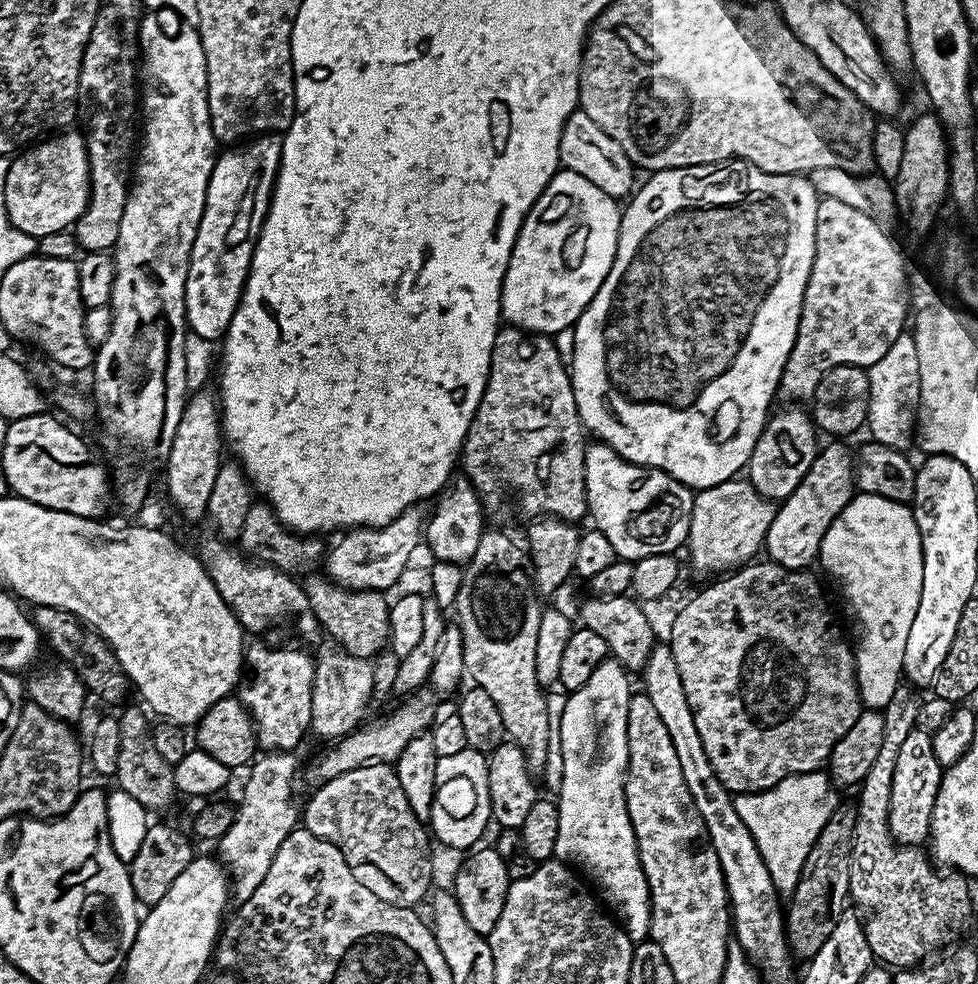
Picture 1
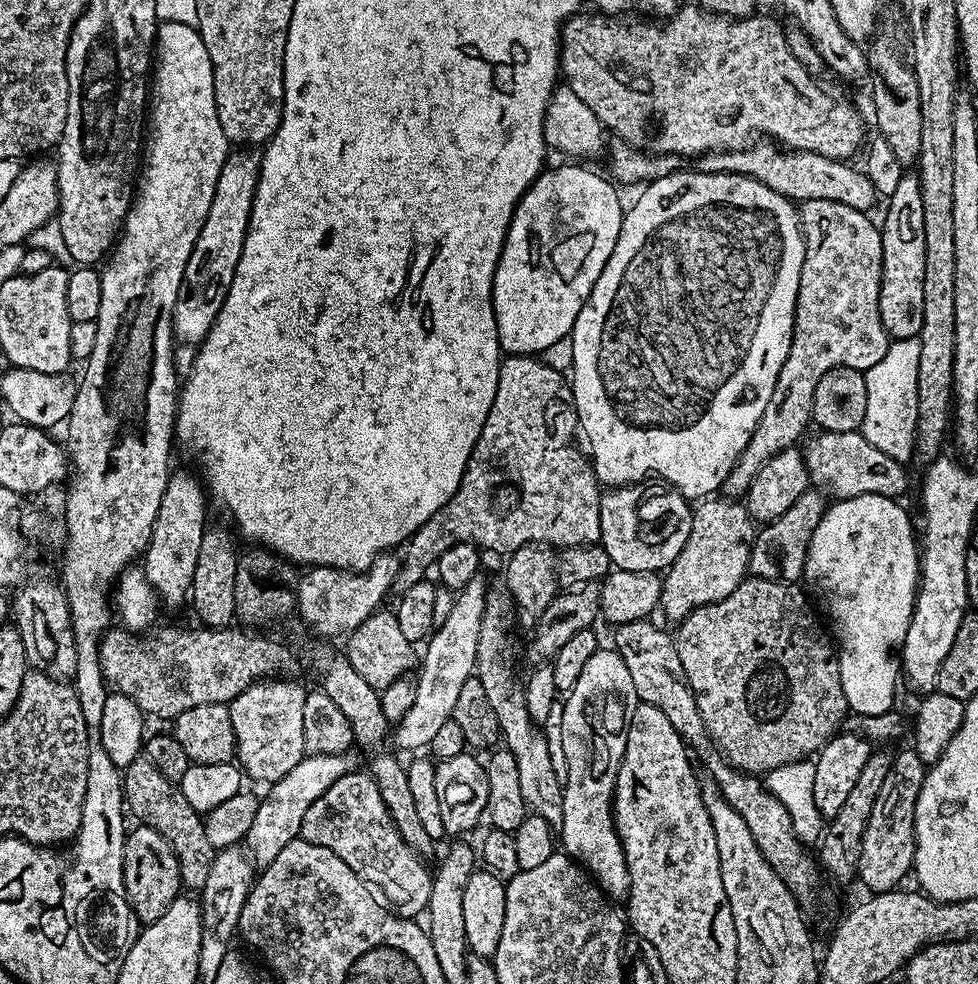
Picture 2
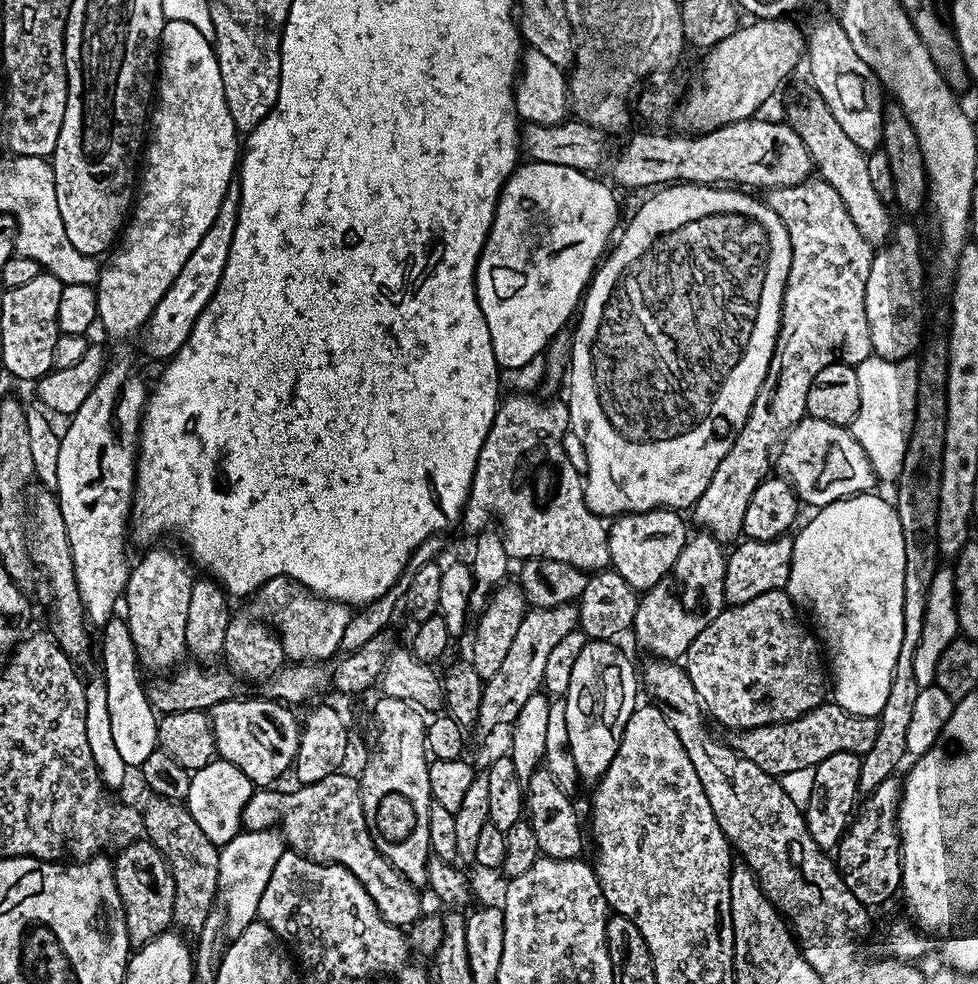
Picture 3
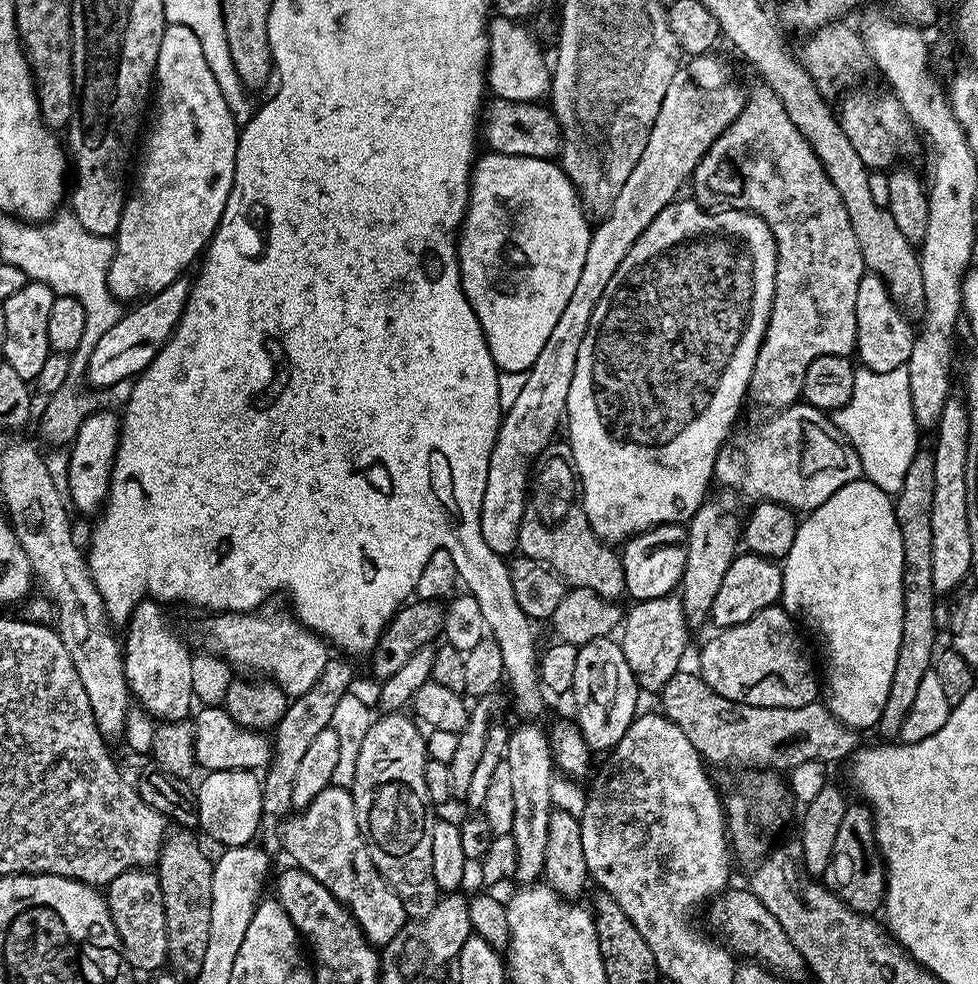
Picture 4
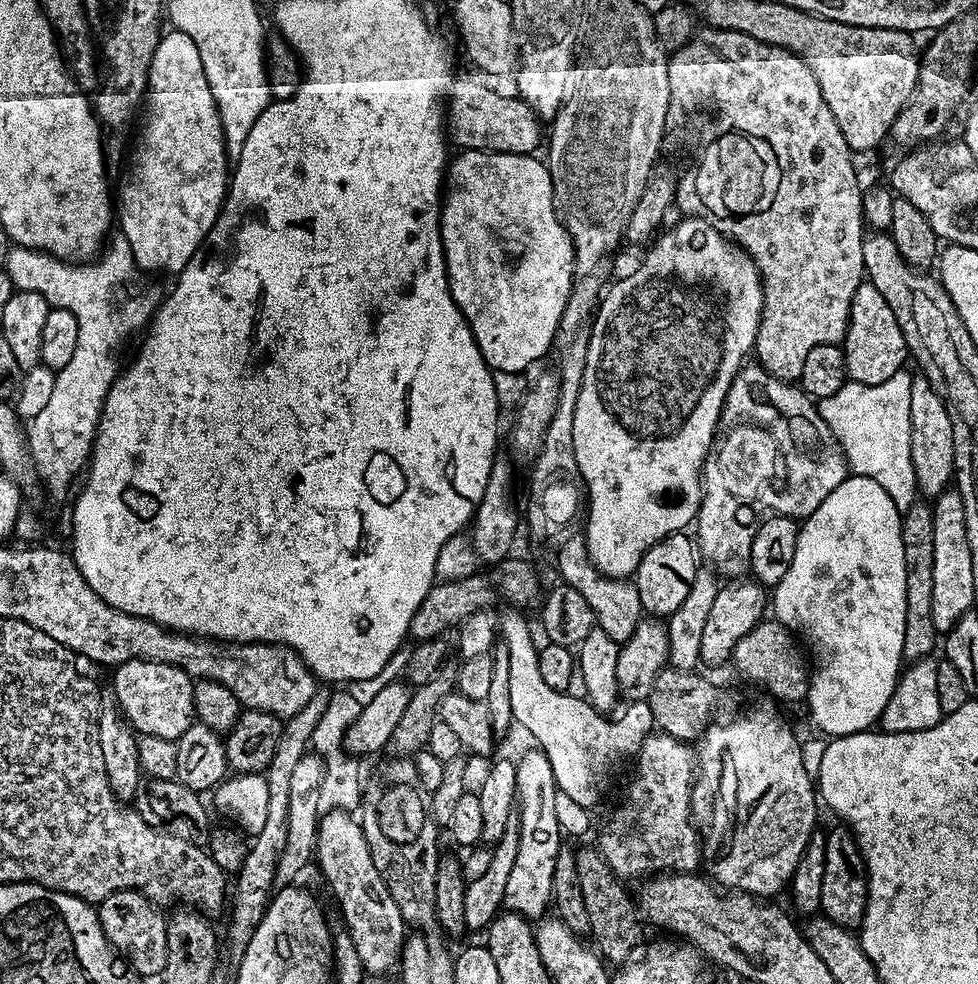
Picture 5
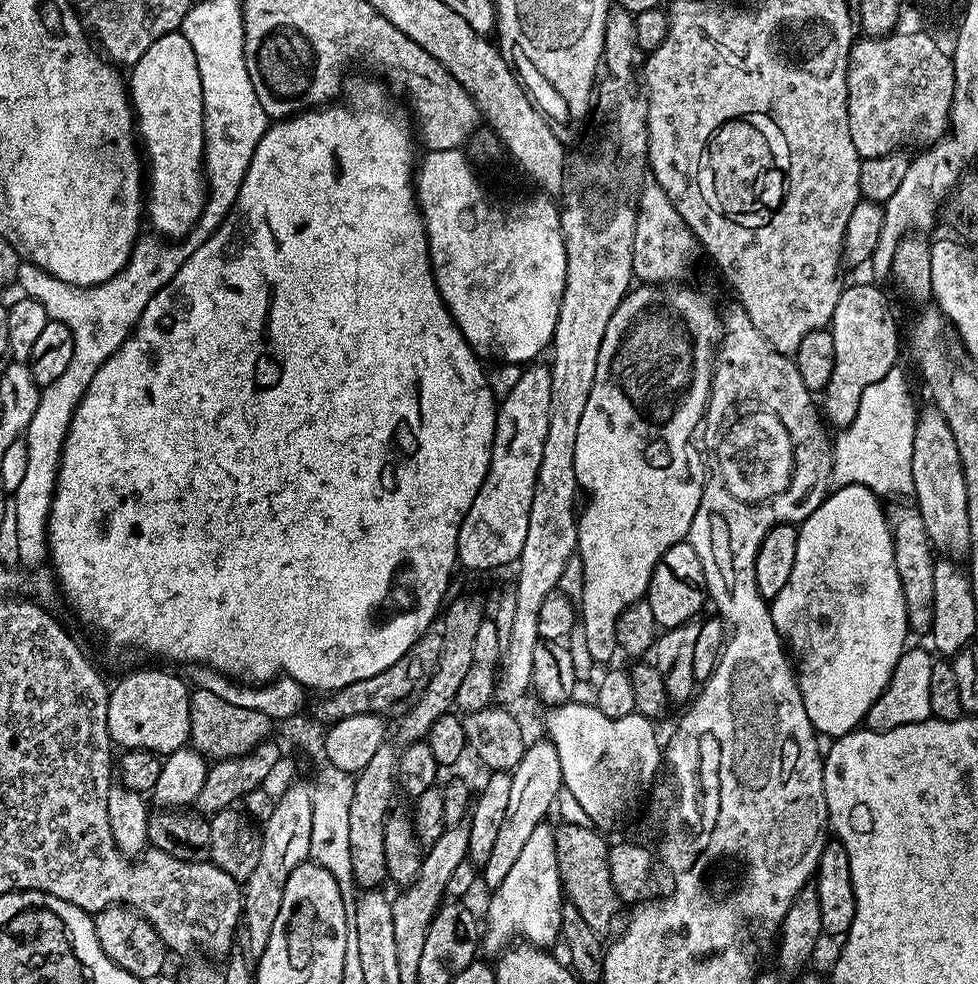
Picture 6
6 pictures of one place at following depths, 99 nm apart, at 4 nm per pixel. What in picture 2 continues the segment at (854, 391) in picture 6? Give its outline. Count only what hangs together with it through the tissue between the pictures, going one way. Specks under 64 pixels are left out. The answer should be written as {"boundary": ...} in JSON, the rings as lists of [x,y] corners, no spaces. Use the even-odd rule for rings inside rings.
{"boundary":[[[905,171],[898,190],[887,197],[888,213],[882,223],[882,274],[878,314],[892,340],[919,337],[922,330],[922,278],[926,278],[926,234],[922,230],[922,194],[915,171]]]}

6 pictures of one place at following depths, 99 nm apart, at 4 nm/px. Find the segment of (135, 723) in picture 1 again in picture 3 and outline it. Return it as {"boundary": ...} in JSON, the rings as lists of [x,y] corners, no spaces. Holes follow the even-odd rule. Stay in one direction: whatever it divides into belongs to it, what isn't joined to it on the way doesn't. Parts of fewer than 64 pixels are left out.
{"boundary":[[[159,798],[149,801],[149,804],[142,808],[142,832],[168,863],[172,875],[172,916],[182,927],[189,928],[192,934],[199,933],[206,920],[206,914],[213,907],[215,900],[212,899],[215,896],[217,899],[218,896],[220,848],[212,844],[206,834],[202,834],[198,822],[194,822],[183,803]]]}

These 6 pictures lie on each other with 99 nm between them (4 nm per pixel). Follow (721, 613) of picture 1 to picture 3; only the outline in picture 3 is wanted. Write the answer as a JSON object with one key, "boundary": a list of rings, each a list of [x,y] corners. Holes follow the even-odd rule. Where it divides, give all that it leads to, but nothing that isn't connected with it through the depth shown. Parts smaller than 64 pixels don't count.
{"boundary":[[[775,588],[766,594],[758,594],[758,598],[750,598],[750,602],[742,602],[741,604],[733,604],[725,607],[724,612],[718,614],[718,618],[714,618],[714,622],[707,624],[702,630],[702,634],[698,634],[698,638],[694,638],[694,642],[689,646],[686,653],[686,661],[688,660],[688,664],[686,663],[686,671],[690,682],[694,682],[694,690],[698,694],[701,705],[703,705],[707,715],[713,721],[716,719],[724,728],[745,728],[745,730],[751,730],[761,728],[767,724],[785,724],[787,720],[798,718],[810,710],[814,710],[819,704],[825,703],[826,660],[822,655],[822,644],[810,631],[809,625],[807,623],[804,625],[800,619],[802,619],[801,613],[798,611],[796,603],[788,596],[787,591]]]}

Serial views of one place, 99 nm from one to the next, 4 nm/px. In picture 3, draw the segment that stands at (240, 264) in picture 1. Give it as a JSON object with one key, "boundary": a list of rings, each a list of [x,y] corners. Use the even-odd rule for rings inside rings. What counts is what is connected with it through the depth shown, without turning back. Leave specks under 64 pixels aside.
{"boundary":[[[233,186],[228,189],[226,198],[218,210],[218,218],[214,218],[214,226],[210,226],[210,230],[202,234],[202,242],[194,246],[194,254],[186,258],[186,266],[178,270],[178,278],[174,278],[170,290],[162,294],[162,302],[154,306],[154,314],[149,318],[142,332],[144,344],[154,359],[167,362],[176,356],[178,350],[182,350],[186,338],[190,338],[190,330],[194,330],[194,322],[198,322],[198,314],[206,310],[226,270],[226,258],[230,258],[230,242],[234,238],[239,205],[240,189]]]}

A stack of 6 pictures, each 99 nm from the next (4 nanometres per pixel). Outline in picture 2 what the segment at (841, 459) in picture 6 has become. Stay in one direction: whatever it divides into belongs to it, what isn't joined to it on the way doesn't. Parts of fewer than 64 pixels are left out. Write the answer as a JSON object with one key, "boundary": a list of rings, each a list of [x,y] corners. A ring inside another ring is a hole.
{"boundary":[[[917,338],[892,340],[886,354],[864,373],[866,378],[866,418],[859,431],[870,446],[878,446],[882,454],[890,454],[902,465],[913,459],[918,426],[918,357],[922,346]]]}

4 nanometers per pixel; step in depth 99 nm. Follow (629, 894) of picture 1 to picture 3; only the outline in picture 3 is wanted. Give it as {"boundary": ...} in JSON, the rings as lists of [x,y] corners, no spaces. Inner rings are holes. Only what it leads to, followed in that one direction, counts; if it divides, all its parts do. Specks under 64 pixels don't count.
{"boundary":[[[589,640],[586,646],[582,646],[582,654],[578,654],[578,659],[574,661],[574,674],[570,674],[570,686],[568,687],[568,695],[563,697],[564,704],[564,732],[568,735],[568,752],[572,755],[572,764],[576,767],[576,772],[584,780],[595,782],[606,774],[606,770],[610,766],[610,762],[614,762],[614,754],[618,754],[618,746],[622,742],[622,734],[626,730],[626,722],[630,722],[630,714],[638,707],[638,699],[636,700],[636,684],[638,688],[638,668],[632,665],[632,660],[617,645],[610,640]]]}

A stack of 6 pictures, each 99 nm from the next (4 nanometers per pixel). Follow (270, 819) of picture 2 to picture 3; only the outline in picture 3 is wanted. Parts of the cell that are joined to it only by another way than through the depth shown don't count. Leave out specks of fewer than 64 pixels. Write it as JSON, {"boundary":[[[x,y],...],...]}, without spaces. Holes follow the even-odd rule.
{"boundary":[[[270,826],[258,831],[242,830],[230,842],[221,845],[218,890],[222,893],[222,900],[224,896],[226,904],[224,931],[227,939],[231,940],[242,934],[243,930],[258,918],[257,910],[262,893],[274,874],[275,863],[285,850],[283,833]]]}

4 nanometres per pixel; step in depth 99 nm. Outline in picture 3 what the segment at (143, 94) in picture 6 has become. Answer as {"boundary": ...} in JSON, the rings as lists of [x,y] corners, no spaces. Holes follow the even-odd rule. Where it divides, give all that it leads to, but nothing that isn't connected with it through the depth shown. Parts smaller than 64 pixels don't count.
{"boundary":[[[165,20],[158,45],[158,83],[154,88],[150,131],[142,152],[142,171],[138,176],[134,207],[118,247],[107,257],[108,265],[99,269],[94,285],[99,327],[104,327],[114,339],[124,340],[136,331],[137,335],[147,325],[154,314],[154,306],[162,302],[162,294],[170,290],[174,278],[178,278],[178,270],[182,270],[186,258],[194,254],[194,246],[202,242],[202,234],[214,226],[214,218],[218,218],[218,210],[238,172],[238,153],[242,144],[236,139],[238,133],[226,106],[213,41],[204,36],[202,30],[190,26],[190,22]]]}

